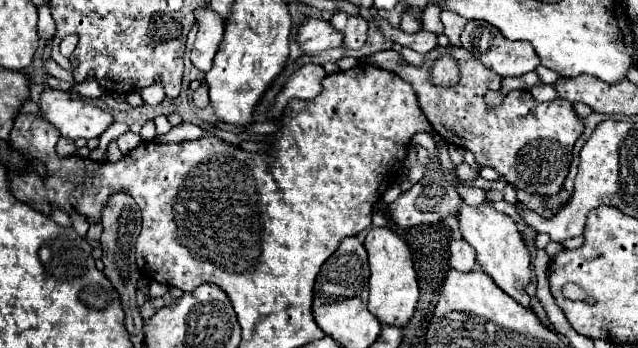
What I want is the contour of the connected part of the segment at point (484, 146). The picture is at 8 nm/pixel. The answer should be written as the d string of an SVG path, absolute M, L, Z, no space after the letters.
M435 47L435 51L451 53L461 69L461 81L457 89L431 89L429 85L429 67L433 61L427 61L427 65L415 67L405 61L401 61L401 55L393 49L377 51L365 59L365 63L389 69L403 79L409 79L413 85L419 105L433 125L435 133L439 133L447 143L469 149L479 165L493 167L499 175L503 175L509 183L513 183L517 189L523 189L527 193L537 195L553 195L561 189L571 159L573 159L573 145L577 137L583 133L583 123L575 115L573 105L565 99L555 99L549 103L539 103L531 97L529 91L509 91L505 101L489 109L483 101L483 95L487 89L501 89L501 77L483 67L471 53L467 53L463 47Z

